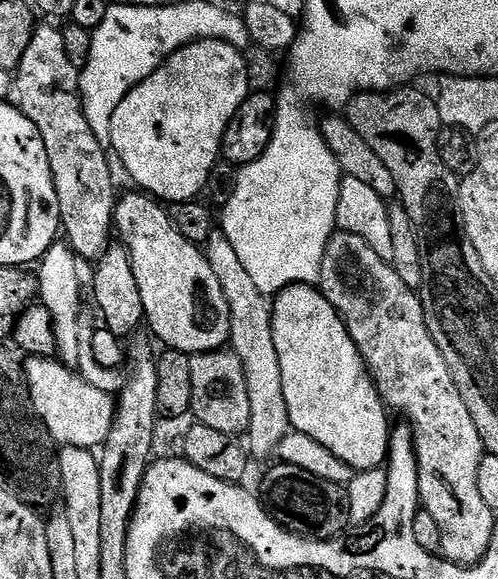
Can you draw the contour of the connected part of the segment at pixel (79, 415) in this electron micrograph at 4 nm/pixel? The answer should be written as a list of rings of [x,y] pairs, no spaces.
[[[31,356],[26,361],[21,369],[27,380],[27,390],[31,393],[31,403],[51,438],[60,447],[76,446],[89,451],[102,447],[115,423],[116,399],[93,388],[72,367],[64,366],[55,358]]]

